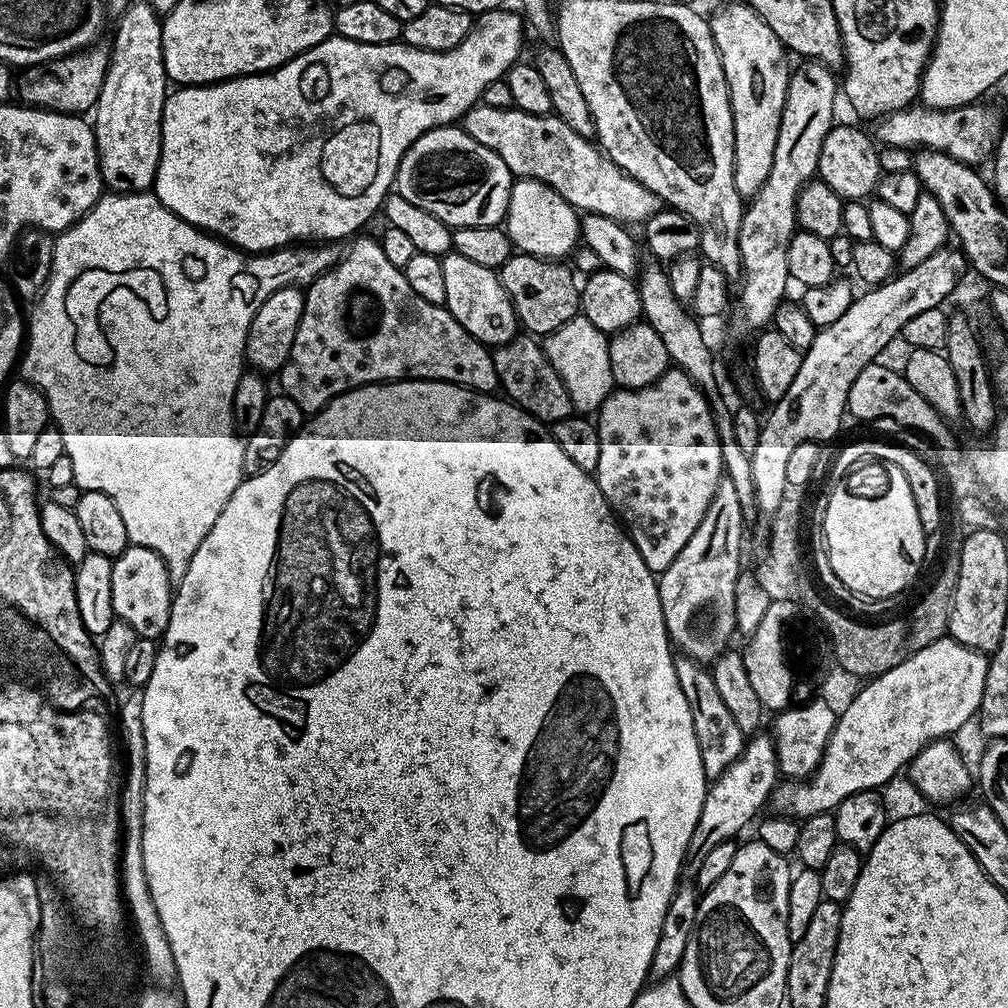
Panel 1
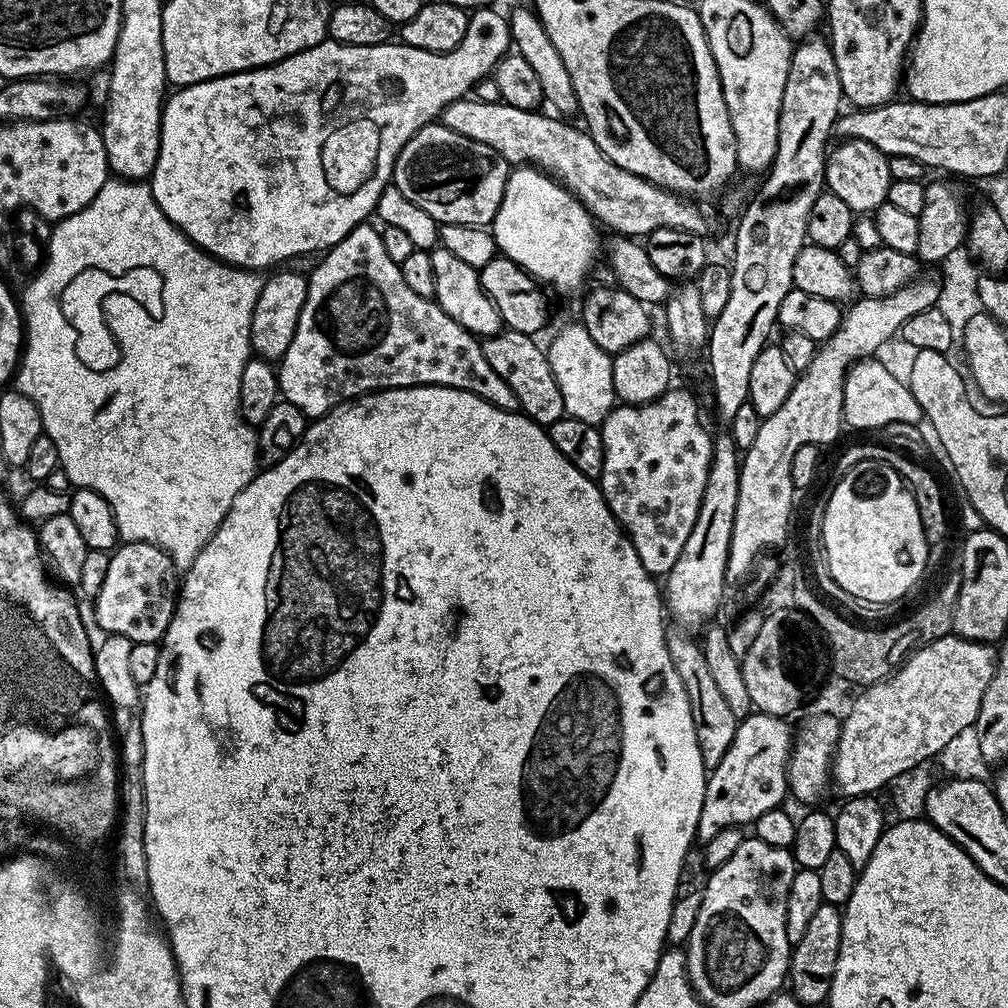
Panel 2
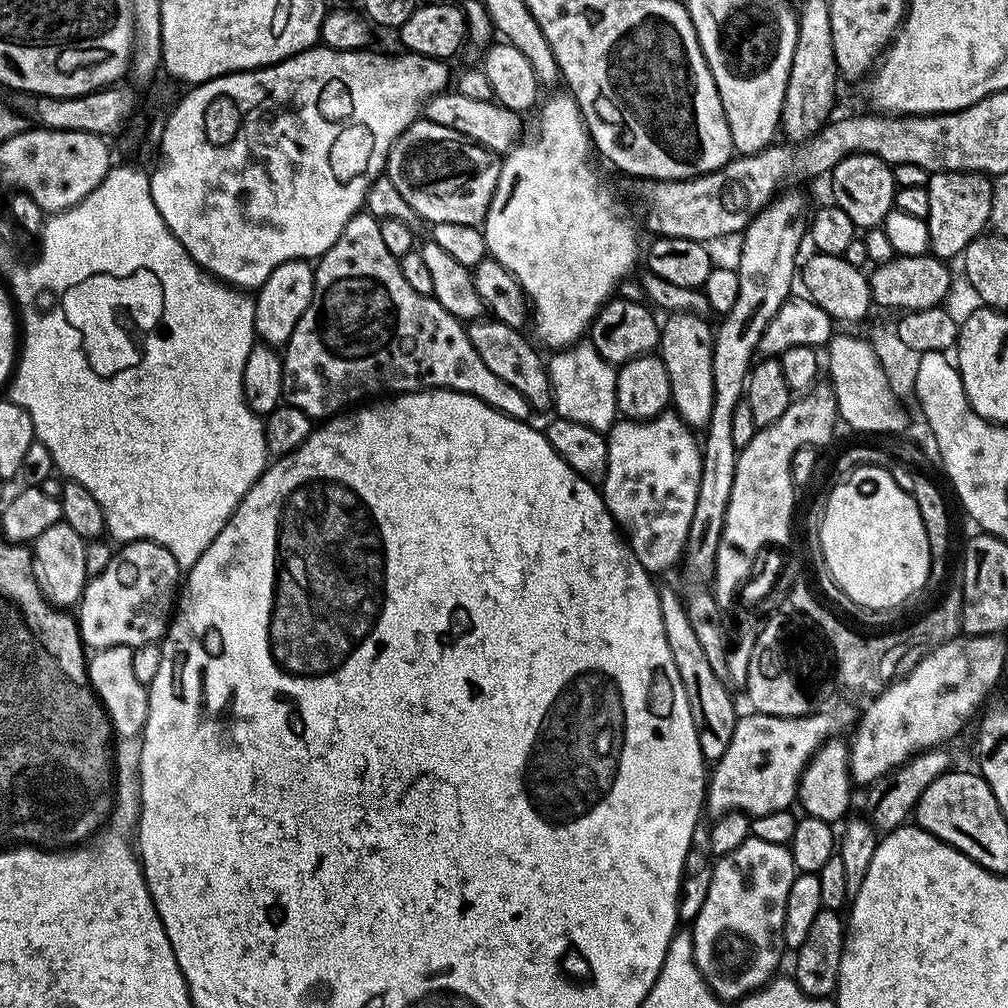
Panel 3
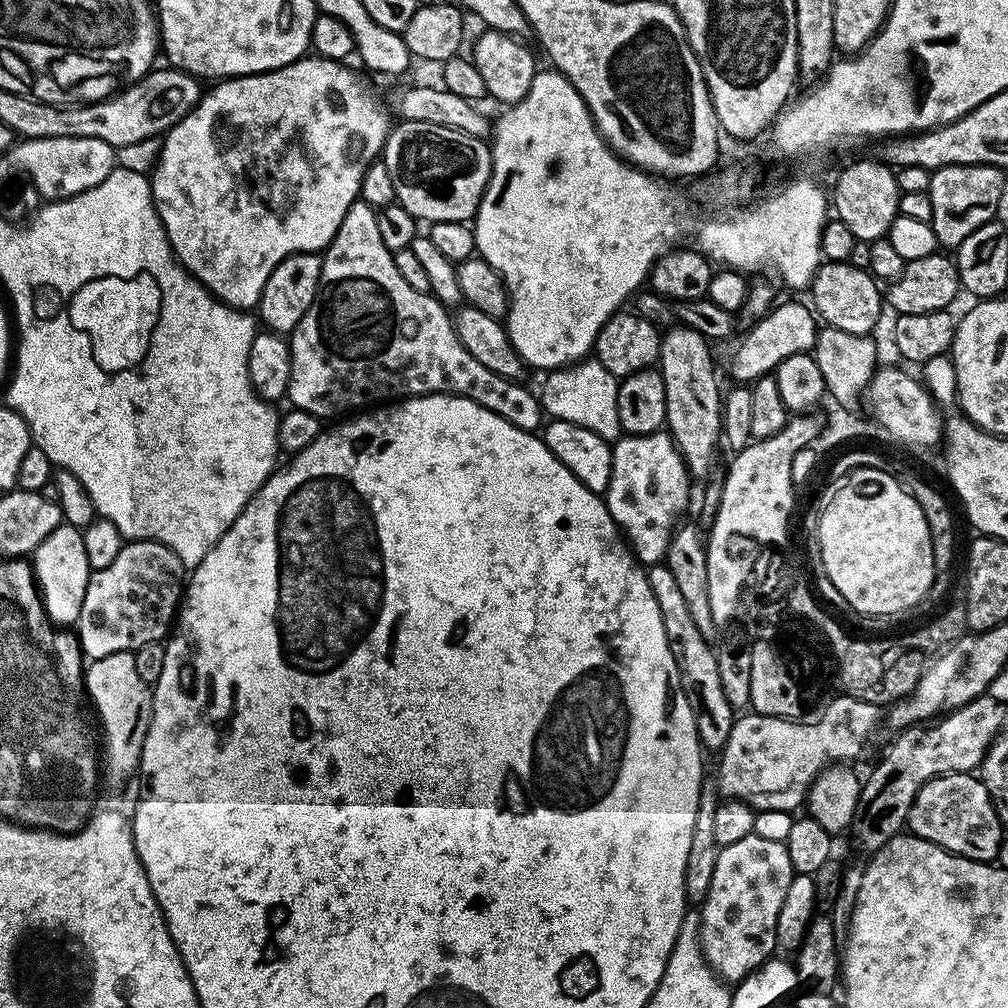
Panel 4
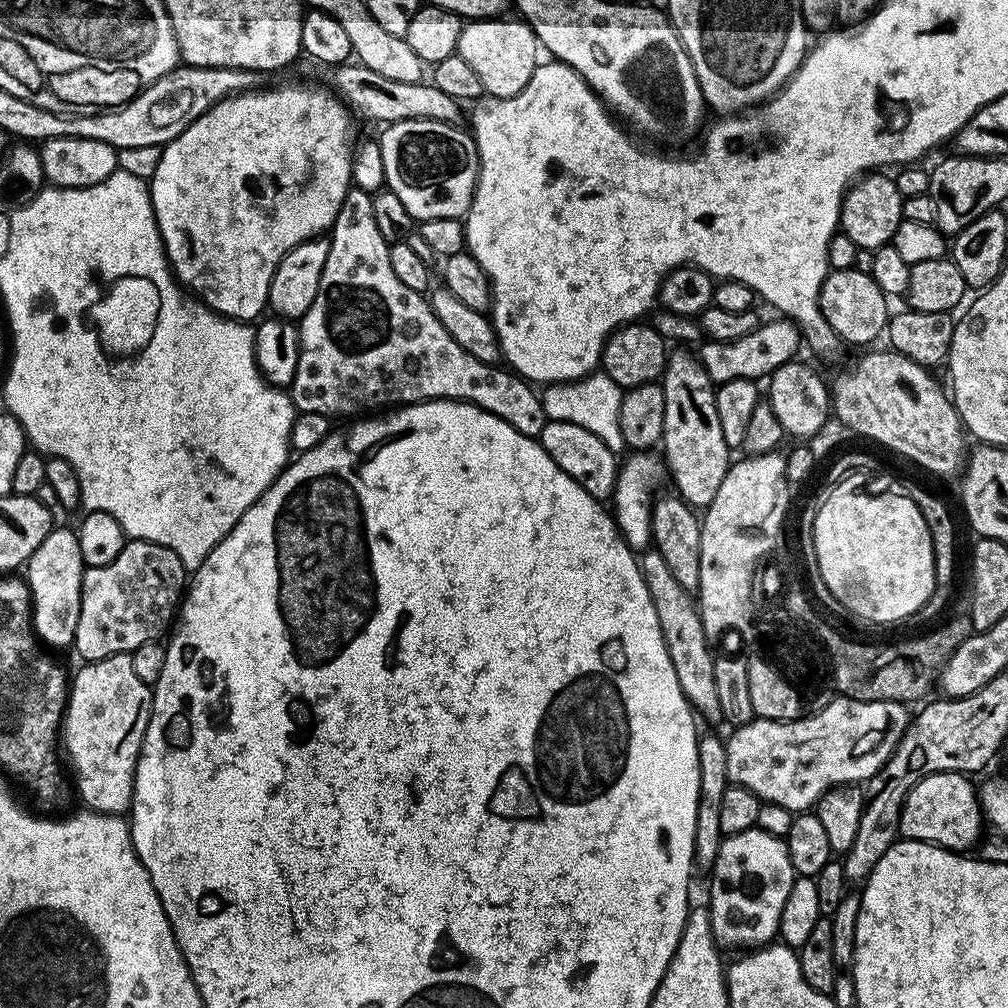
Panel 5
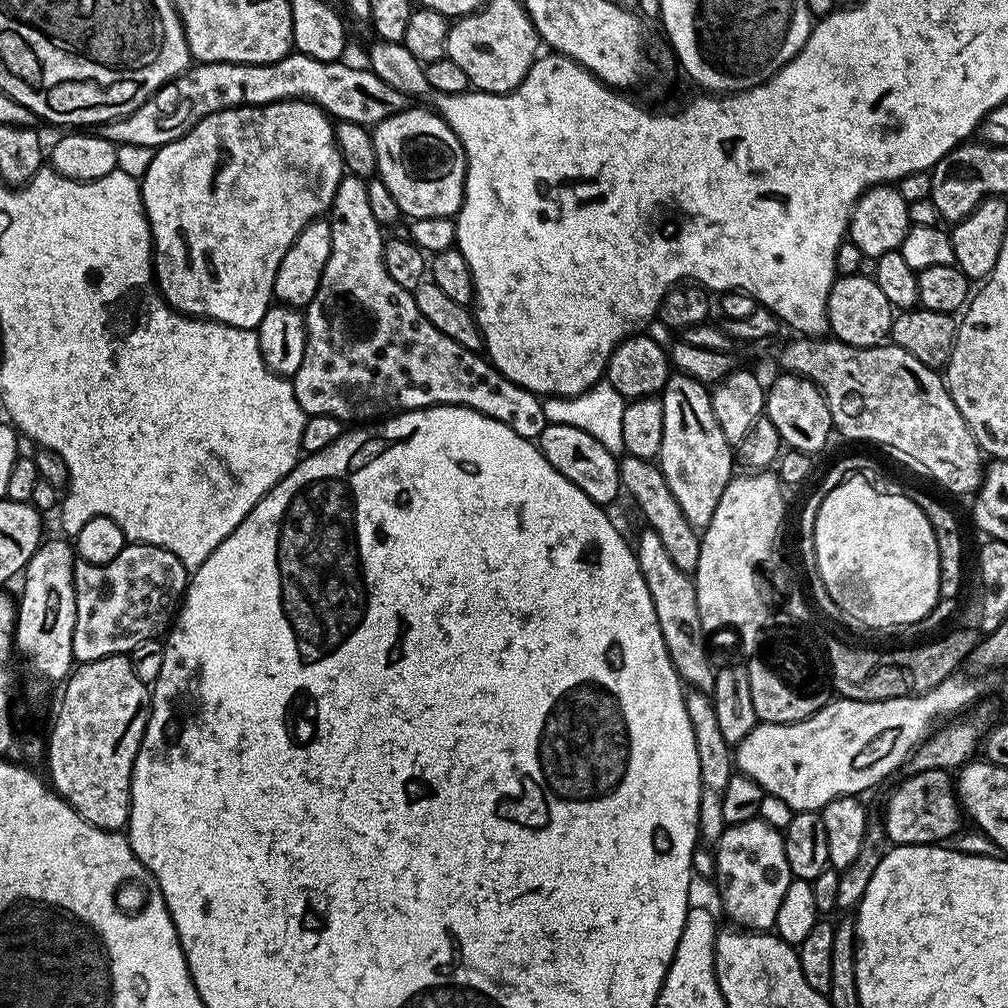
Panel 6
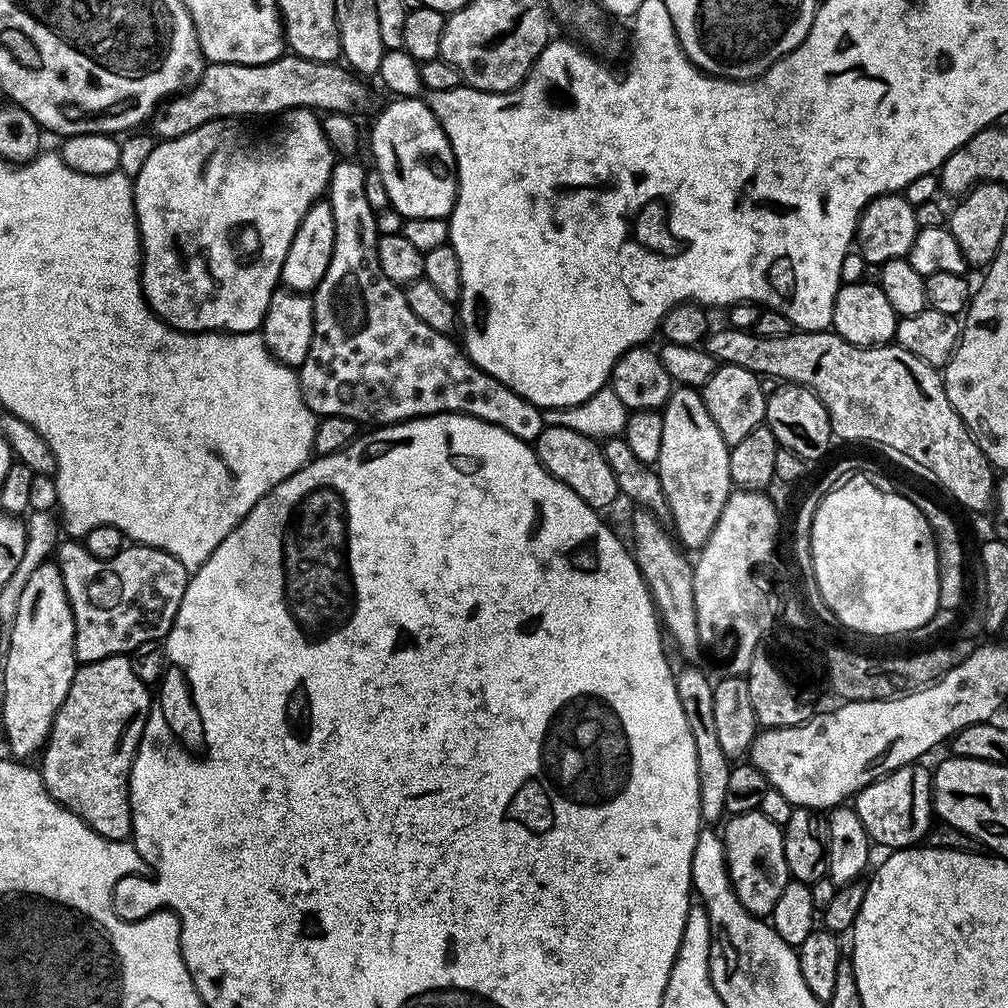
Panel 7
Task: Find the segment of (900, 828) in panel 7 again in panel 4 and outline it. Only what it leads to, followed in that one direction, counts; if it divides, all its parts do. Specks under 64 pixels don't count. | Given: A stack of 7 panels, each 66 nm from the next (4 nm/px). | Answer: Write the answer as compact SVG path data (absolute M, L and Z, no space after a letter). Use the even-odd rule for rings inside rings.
M972 772L946 773L926 781L914 798L906 828L911 835L934 842L948 852L985 862L997 859L1000 845L1006 840L998 808L979 775Z

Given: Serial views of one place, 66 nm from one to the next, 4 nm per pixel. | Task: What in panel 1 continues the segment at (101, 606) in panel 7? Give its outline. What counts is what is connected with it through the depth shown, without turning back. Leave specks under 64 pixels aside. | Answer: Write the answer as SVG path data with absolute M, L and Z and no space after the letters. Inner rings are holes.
M129 546L121 556L112 560L112 615L131 626L137 637L154 641L163 637L170 622L173 595L174 585L166 562L154 550Z

